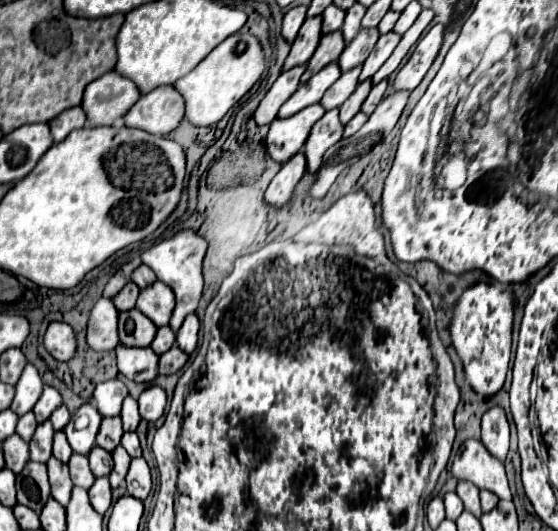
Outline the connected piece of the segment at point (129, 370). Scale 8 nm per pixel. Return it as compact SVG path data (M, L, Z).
M118 345L116 349L118 371L136 383L150 383L158 375L158 357L150 347L126 347Z

